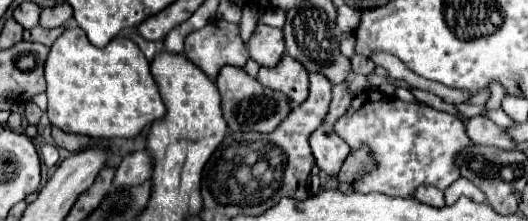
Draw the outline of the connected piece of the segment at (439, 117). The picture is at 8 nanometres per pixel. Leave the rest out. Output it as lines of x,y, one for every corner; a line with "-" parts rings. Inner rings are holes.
366,90
354,96
350,110
336,122
334,130
350,148
366,144
376,156
378,168
364,174
356,182
356,190
364,194
380,192
402,198
412,196
412,192
422,184
446,190
460,178
454,156
464,146
472,144
464,132
462,120
458,120
454,114
434,110
420,102
404,102
396,96
380,94
378,90

